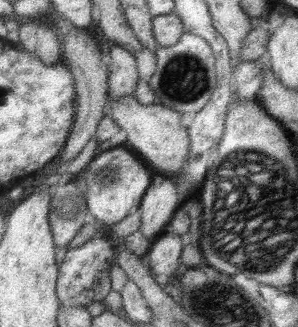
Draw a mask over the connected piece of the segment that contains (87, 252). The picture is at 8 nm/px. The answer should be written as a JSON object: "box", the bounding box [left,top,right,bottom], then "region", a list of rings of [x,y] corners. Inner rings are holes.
{"box":[56,236,116,306],"region":[[[100,236],[90,238],[78,248],[68,248],[64,262],[58,266],[58,278],[56,278],[56,296],[62,306],[88,306],[92,302],[102,302],[106,294],[110,292],[110,278],[108,272],[114,266],[116,250],[114,244],[108,240],[102,240]]]}

